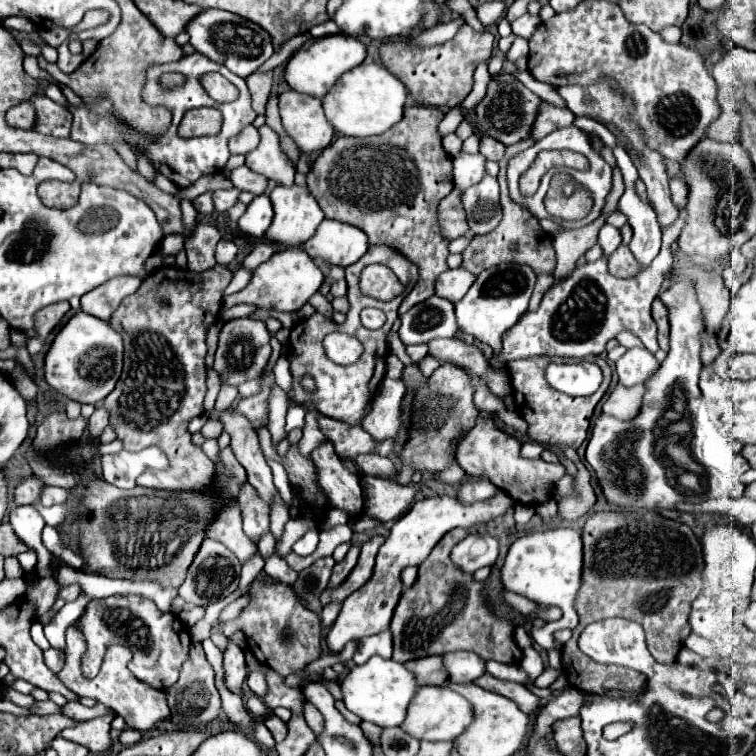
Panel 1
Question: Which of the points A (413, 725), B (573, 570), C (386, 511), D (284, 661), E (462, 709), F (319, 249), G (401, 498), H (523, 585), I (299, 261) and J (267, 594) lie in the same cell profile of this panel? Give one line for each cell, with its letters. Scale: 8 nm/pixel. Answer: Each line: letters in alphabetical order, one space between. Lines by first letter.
A E
B H
C G
D J
F
I

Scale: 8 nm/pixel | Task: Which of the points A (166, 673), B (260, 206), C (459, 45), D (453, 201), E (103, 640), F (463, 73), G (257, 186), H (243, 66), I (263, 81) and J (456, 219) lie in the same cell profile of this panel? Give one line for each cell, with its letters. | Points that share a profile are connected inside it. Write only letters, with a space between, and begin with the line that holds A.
A E
B
C F
D J
G
H
I

